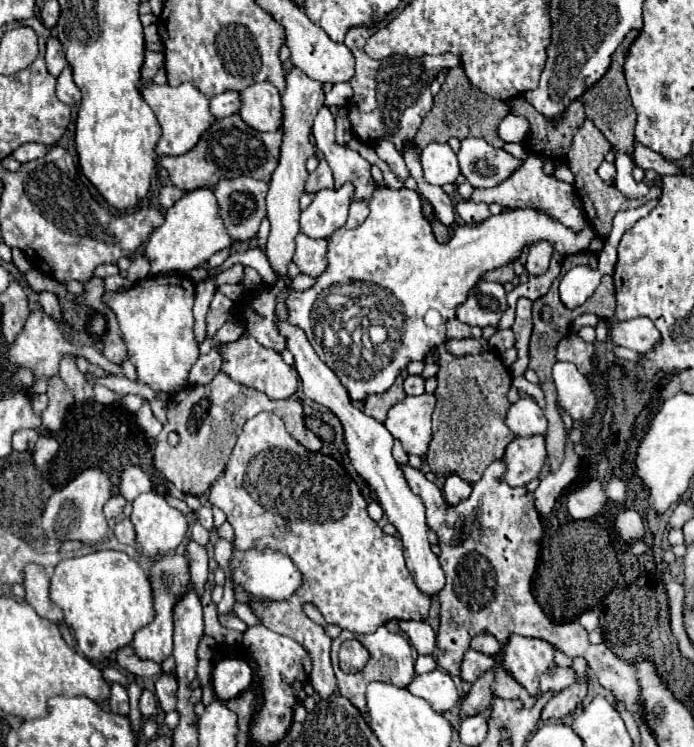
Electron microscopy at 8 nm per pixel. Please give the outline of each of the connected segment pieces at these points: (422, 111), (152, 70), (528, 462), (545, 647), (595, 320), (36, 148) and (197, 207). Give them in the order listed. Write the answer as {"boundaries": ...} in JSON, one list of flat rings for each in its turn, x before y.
{"boundaries":[[[352,27,346,37,344,45,352,49,356,59,356,71,352,81,348,81,354,89,352,99,346,103,348,119,352,125,352,133,362,143,374,143,378,139,388,137,396,145,396,149,402,153,404,145,408,141,414,141,416,131,422,125,424,115,432,109,432,95,430,95,430,83,436,79,440,71,452,69,460,65,460,59,452,53,444,53,438,57,386,57,386,59,370,59,364,53,364,45,370,37,372,29,366,27]],[[145,49,144,63,140,67,140,75,142,81,152,81,152,77,156,75,156,71,164,65,164,55,162,53,154,53]],[[516,437,506,453,504,453,504,463,506,463,506,483,510,487,522,487,530,483,532,479,540,477,544,465,546,465,546,443,544,437]],[[510,635,504,645,504,669,510,671,532,695,538,691,540,675,554,665,554,647,544,639]],[[584,313,584,315,580,315,576,321,574,321,574,325,572,325,572,333,578,333,578,329,580,327,584,327,584,325,590,325,590,327,596,327,598,323,600,323,600,315,594,315,594,313]],[[24,143,20,145,12,157,18,161,18,163,28,163,28,161,34,161,34,159,40,159,44,157,44,153,48,151,46,145,40,145,40,143]],[[196,189,184,193,180,201,176,201,166,213,164,223,152,231,148,243,144,245,144,255,150,261,152,275,176,275,188,273,194,267,200,267,220,249,230,247,232,241,226,235,222,219,218,217,218,201,212,189]]]}

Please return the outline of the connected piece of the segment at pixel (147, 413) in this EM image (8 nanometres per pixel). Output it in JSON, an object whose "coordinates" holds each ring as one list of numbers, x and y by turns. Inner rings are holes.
{"coordinates":[[144,401,138,411,138,427,144,431,144,435,158,435,162,431,162,423,152,415,148,401]]}

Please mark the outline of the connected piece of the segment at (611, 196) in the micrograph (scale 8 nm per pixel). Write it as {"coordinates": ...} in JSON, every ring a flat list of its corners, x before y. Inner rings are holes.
{"coordinates":[[584,121,584,125,574,133,574,141,572,141,572,151,566,155,566,161,568,161,568,167,572,169,572,173,576,175,576,183,574,183,574,189,576,189,576,195,582,199,584,203,584,215,588,219,588,223,592,225,592,229,602,237,606,239,610,229,612,229,612,219,618,211,624,211,624,209,634,209,634,207,640,207,644,203,648,203,650,199,658,199,662,195,662,189,652,185,650,187,650,193,646,197,640,197,640,199,628,199,624,197,616,187,612,185,606,185,600,177,598,177,598,167,600,163,604,161,606,153,612,149,610,141,600,133,600,129,596,129,596,125,592,121]]}

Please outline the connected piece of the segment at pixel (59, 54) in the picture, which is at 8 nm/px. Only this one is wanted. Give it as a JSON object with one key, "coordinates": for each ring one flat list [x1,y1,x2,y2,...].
{"coordinates":[[50,35,48,43,46,43,46,65,48,65,50,75,54,75,54,77,58,77,62,73,62,69,68,65,66,55,64,55,64,47,62,47,60,39,54,35]]}

